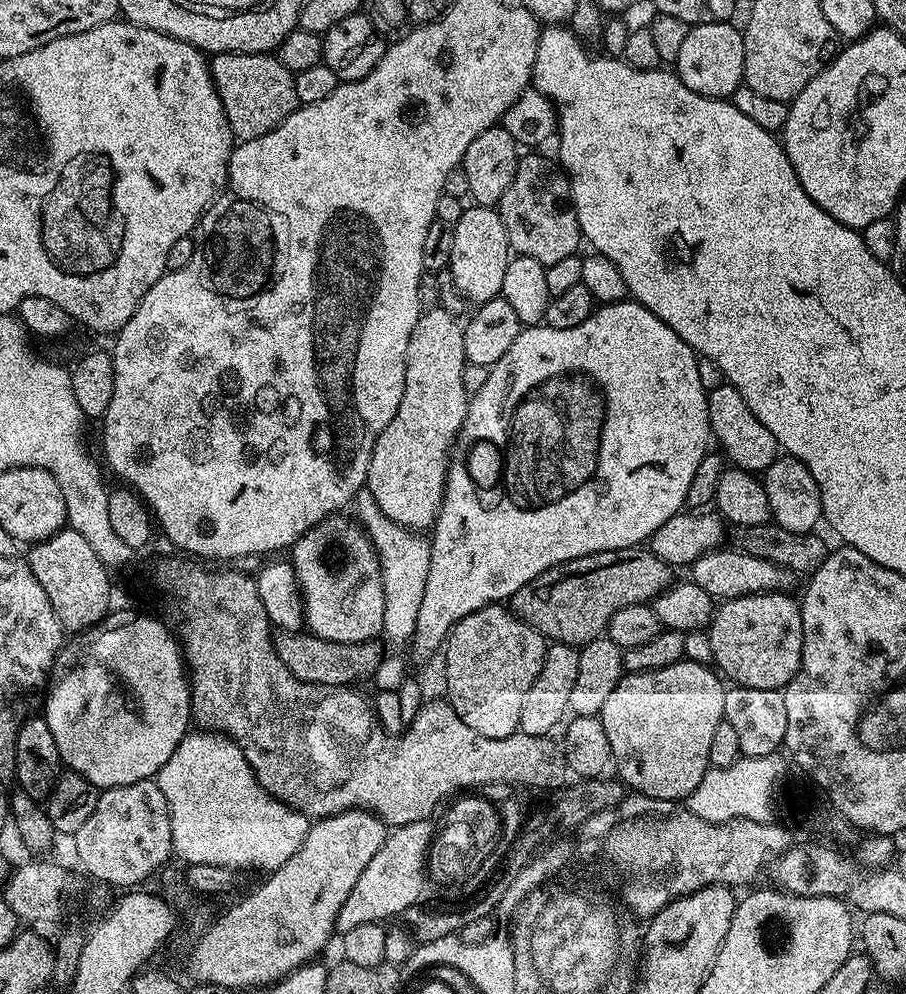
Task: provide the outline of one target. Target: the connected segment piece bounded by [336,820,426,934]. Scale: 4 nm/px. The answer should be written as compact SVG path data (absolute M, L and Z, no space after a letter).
M419 820L413 824L407 824L405 828L397 828L387 837L387 847L380 848L374 858L370 858L370 863L366 865L366 870L362 870L362 875L358 877L358 882L354 882L354 890L350 890L350 895L346 897L346 902L342 910L338 910L336 918L336 932L343 934L353 926L362 926L362 922L384 922L387 916L392 916L396 908L411 909L417 903L416 895L420 892L419 876L422 876L422 864L412 860L416 852L408 848L408 844L416 844L424 836L425 821Z

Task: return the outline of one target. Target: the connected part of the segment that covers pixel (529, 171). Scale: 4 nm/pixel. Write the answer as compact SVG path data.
M540 154L521 155L514 182L506 186L498 211L502 226L506 226L509 249L517 256L538 258L538 262L547 266L577 255L582 237L567 175L553 161L552 165L546 157L536 155Z

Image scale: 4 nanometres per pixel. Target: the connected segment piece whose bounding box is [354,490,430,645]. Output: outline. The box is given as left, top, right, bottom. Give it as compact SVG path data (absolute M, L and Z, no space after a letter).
M366 490L356 493L355 508L355 519L372 540L382 570L382 586L386 598L383 639L389 645L390 643L407 645L418 622L418 609L422 607L422 597L426 591L426 574L430 574L430 543L425 537L424 540L420 537L423 535L386 518L386 514L378 510L378 502L374 502L374 498Z

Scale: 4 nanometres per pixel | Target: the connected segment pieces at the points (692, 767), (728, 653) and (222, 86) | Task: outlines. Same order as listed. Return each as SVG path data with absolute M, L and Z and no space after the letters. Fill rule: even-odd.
M679 660L662 670L624 675L599 714L602 726L606 726L606 738L610 738L612 762L615 771L620 771L619 779L633 793L652 802L687 801L710 767L710 741L714 730L725 723L725 691L725 681L709 665L693 660Z
M759 592L723 601L717 607L706 629L712 664L729 681L732 679L733 685L754 690L783 690L796 676L802 662L802 614L797 597L788 595L792 594Z
M218 52L211 57L212 81L222 98L222 110L230 122L230 130L237 141L262 138L270 130L281 124L300 104L298 94L294 94L294 74L282 66L275 55L266 52Z

